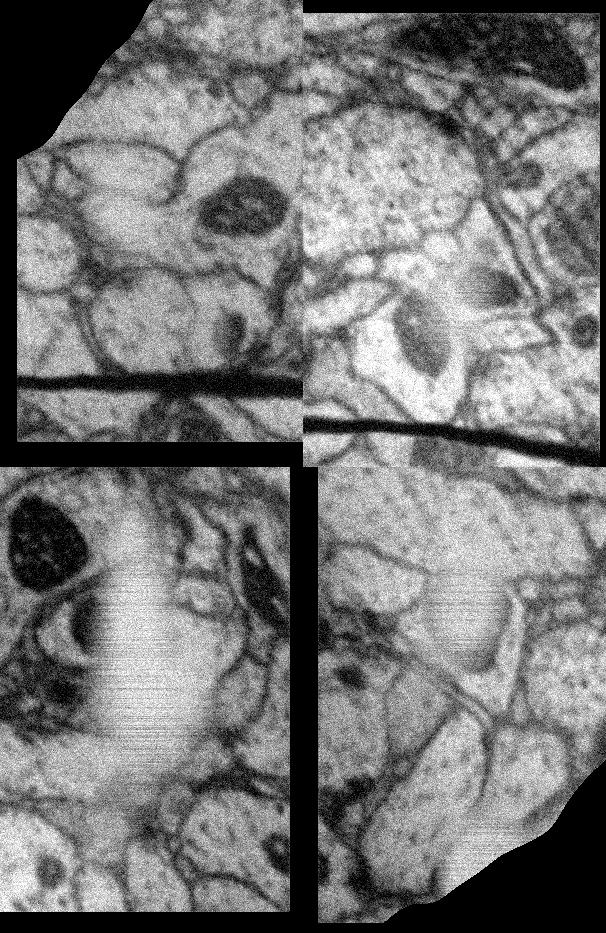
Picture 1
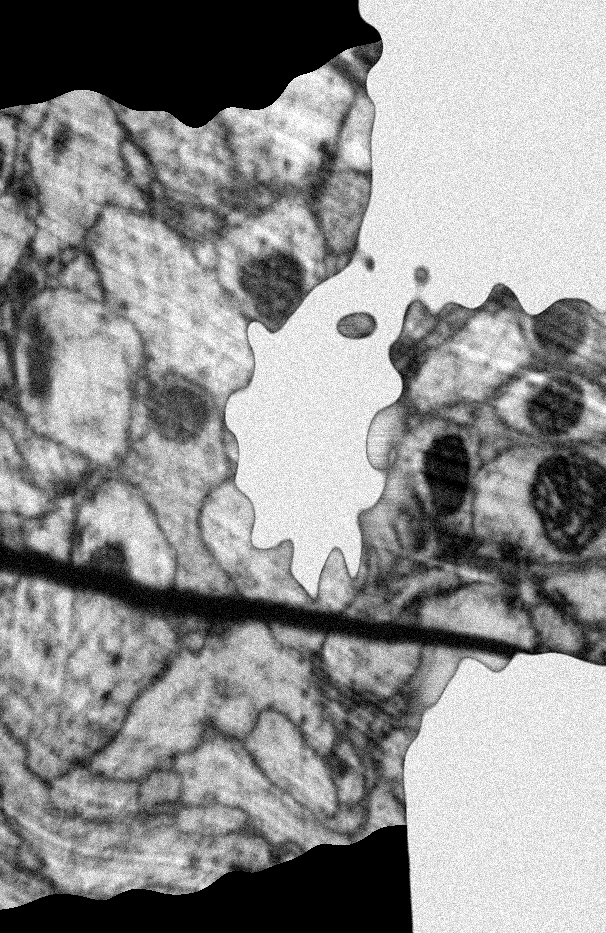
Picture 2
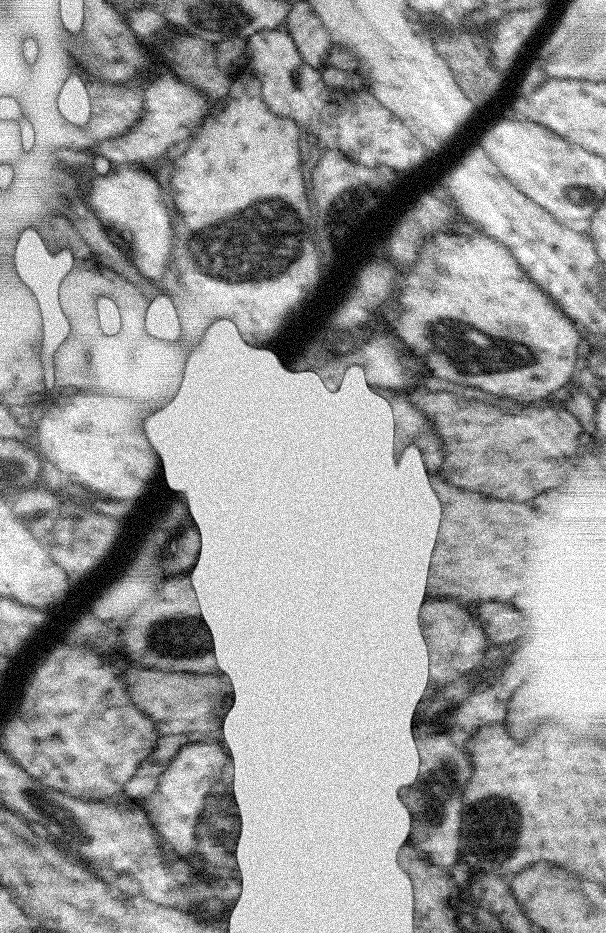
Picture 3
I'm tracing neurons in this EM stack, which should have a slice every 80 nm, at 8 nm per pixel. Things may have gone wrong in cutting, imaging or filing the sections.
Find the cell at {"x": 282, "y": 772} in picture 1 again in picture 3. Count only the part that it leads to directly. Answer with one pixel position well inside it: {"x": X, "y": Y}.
{"x": 456, "y": 327}

